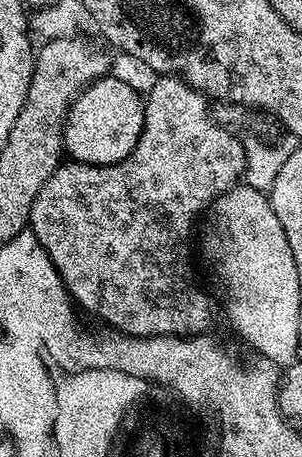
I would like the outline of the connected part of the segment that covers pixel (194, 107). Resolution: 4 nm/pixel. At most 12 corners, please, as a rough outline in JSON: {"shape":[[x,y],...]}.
{"shape":[[177,75],[136,149],[63,162],[30,206],[71,300],[200,335],[190,234],[246,169]]}

